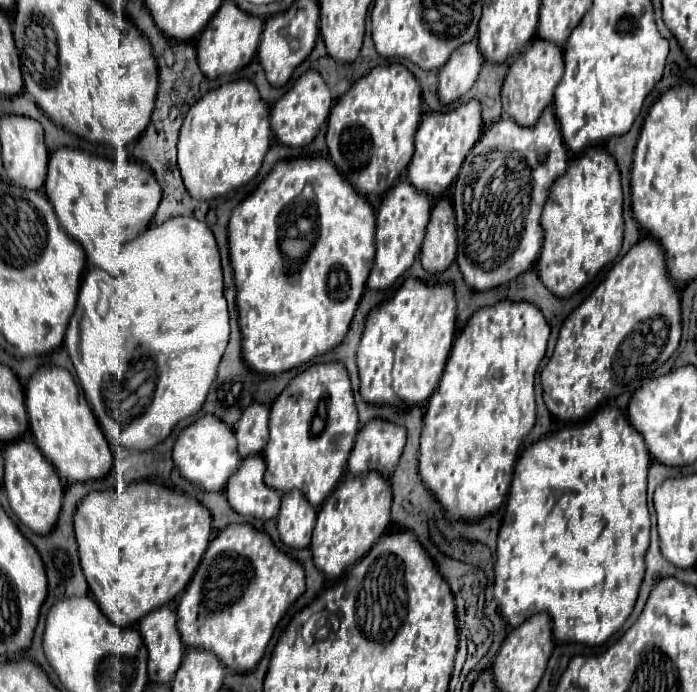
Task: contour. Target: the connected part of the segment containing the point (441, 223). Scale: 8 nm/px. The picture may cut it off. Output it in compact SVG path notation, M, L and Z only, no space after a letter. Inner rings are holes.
M440 199L428 223L428 231L422 243L420 261L428 273L446 271L456 259L456 219L448 199Z

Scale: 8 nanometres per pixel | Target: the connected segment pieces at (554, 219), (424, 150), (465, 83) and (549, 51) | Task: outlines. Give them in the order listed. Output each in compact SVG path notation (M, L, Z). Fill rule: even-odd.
M604 147L586 149L586 153L570 163L566 175L554 183L554 191L542 213L542 227L544 245L536 271L546 289L556 297L572 297L604 265L614 261L622 247L624 229L622 187L616 161Z
M468 101L458 109L442 115L442 113L428 113L424 115L418 131L416 131L416 151L414 159L408 167L408 181L422 193L430 195L432 199L442 197L450 185L454 183L468 151L482 135L482 119L480 119L480 103Z
M466 43L466 47L458 47L450 57L450 63L442 67L438 73L438 99L444 105L458 101L464 93L474 85L484 59L478 51L476 43Z
M534 39L530 47L514 59L502 87L502 105L508 117L512 117L522 127L532 127L542 111L552 103L554 89L564 75L562 49L550 41Z

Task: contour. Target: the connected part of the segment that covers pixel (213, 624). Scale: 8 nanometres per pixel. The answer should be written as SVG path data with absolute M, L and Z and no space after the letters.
M230 525L210 543L194 579L178 599L176 613L182 643L192 649L208 649L226 667L232 667L238 673L248 673L262 659L266 645L286 609L304 591L304 567L298 561L278 551L264 531L256 531L250 525Z

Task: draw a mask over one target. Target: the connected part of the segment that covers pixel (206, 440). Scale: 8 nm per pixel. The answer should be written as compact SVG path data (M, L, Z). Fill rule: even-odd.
M210 415L200 417L196 423L186 427L178 435L178 441L172 451L172 459L176 469L180 471L180 477L198 485L206 493L224 491L230 475L234 475L242 463L232 429L228 429L226 423L218 423L218 419L210 419Z

